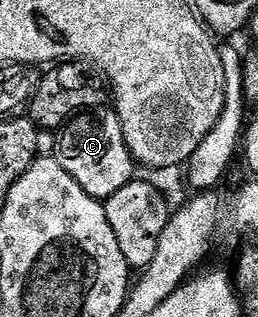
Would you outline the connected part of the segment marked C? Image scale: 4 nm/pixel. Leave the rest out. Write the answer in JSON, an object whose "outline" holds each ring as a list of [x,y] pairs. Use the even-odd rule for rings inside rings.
{"outline":[[[79,113],[67,121],[57,132],[58,152],[56,158],[64,169],[93,199],[105,201],[112,197],[124,185],[128,185],[134,178],[136,160],[126,147],[122,136],[122,123],[117,117],[97,119],[94,113]]]}

